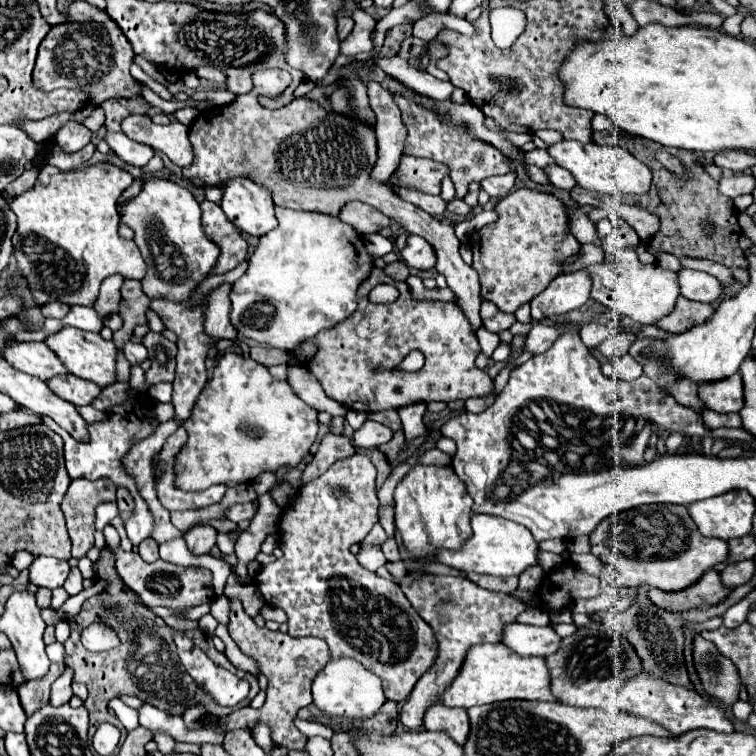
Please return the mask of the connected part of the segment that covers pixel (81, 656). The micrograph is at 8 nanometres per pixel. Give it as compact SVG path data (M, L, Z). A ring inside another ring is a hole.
M112 566L112 572L104 570L102 576L110 576L110 588L98 596L92 596L90 600L86 600L82 606L82 612L76 618L68 620L72 634L64 642L64 662L74 672L74 682L84 682L88 688L88 698L84 700L90 720L88 736L94 734L102 722L114 724L121 731L120 742L114 752L114 755L118 754L128 731L116 715L108 714L106 704L108 704L108 700L112 700L120 694L136 696L142 702L148 702L172 716L174 714L182 716L186 712L186 708L198 706L198 704L206 706L208 716L222 718L224 714L228 714L230 708L208 710L212 704L206 704L206 702L210 702L210 700L206 698L206 694L202 694L194 686L194 680L186 674L186 670L182 668L182 664L178 660L176 644L172 638L172 628L168 628L162 622L162 618L156 618L150 610L146 612L144 606L134 604L134 598L138 598L138 596L122 584L114 566ZM92 622L104 622L110 626L114 624L114 628L118 626L118 636L120 636L122 644L114 650L108 650L108 652L88 652L86 648L82 648L80 632L76 632L76 626L82 630L82 628L90 626ZM136 630L140 630L140 632L136 632Z

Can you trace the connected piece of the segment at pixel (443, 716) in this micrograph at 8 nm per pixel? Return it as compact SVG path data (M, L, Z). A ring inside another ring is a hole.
M444 704L432 706L424 716L426 730L442 730L446 732L456 744L464 746L468 740L470 724L468 712L462 708L446 708Z

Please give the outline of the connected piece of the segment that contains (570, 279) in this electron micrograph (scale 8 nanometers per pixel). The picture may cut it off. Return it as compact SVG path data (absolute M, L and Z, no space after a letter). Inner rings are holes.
M586 270L554 278L548 288L530 302L532 318L542 322L580 308L590 298L590 288L592 280Z

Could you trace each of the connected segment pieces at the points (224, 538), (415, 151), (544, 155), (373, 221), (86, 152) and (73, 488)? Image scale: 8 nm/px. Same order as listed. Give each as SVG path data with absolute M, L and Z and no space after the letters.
M218 532L218 548L222 550L222 554L232 554L234 544L236 544L236 540L228 532Z
M394 98L394 100L402 112L402 120L404 120L406 130L408 130L404 154L418 156L418 158L430 158L430 160L448 164L450 166L450 178L456 186L458 198L464 198L468 194L470 182L480 182L488 176L498 176L498 174L510 172L510 162L496 148L492 148L480 140L470 140L470 136L462 128L442 124L436 118L436 114L424 106L418 106L406 98Z
M536 148L536 150L532 150L532 152L526 152L526 160L530 160L532 164L536 164L536 166L554 166L556 162L552 160L552 156L546 152L546 150L540 150L540 148Z
M348 202L342 210L340 210L340 220L350 224L354 230L358 230L360 234L376 234L378 230L390 226L390 220L378 212L376 208L364 204L364 202Z
M56 144L52 146L52 152L48 154L48 164L60 168L60 170L72 170L72 168L80 168L86 160L90 160L92 152L94 152L94 144L88 144L84 146L80 152L74 152L74 154L66 154L62 152Z
M72 480L62 500L66 528L72 538L72 556L80 560L94 546L94 508L100 502L116 500L116 488L110 480Z

